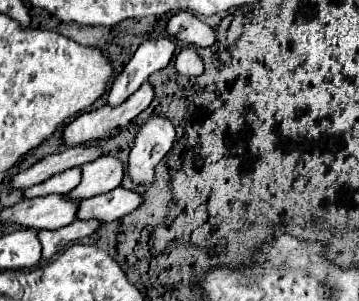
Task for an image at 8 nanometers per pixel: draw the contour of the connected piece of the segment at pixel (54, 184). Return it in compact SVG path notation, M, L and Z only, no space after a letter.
M72 167L72 169L66 169L54 177L48 177L46 181L38 183L38 185L32 185L24 191L24 195L30 199L30 197L42 197L42 195L52 195L52 193L60 193L60 195L66 195L70 193L74 187L78 187L80 183L80 177L82 177L82 171L80 167Z

